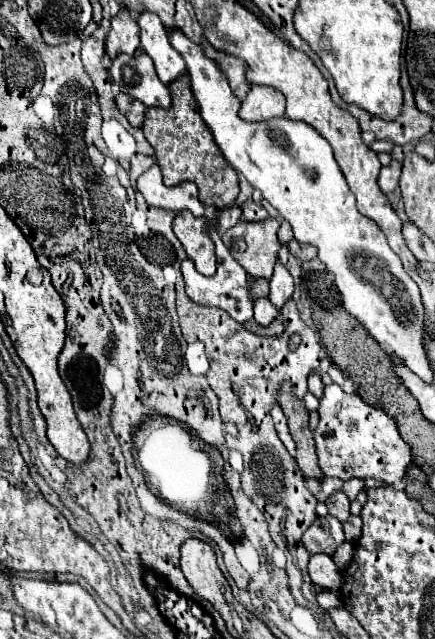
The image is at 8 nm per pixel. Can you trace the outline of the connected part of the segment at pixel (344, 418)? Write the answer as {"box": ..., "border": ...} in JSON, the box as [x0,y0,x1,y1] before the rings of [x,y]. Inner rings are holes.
{"box":[314,383,412,491],"border":[[[334,383],[324,387],[324,397],[320,399],[318,413],[320,413],[320,423],[314,431],[314,441],[320,467],[326,477],[338,477],[344,481],[360,477],[364,481],[366,491],[381,487],[385,483],[388,485],[402,483],[406,467],[410,465],[412,457],[410,457],[410,447],[400,437],[392,417],[364,403],[358,393],[344,393]]]}

